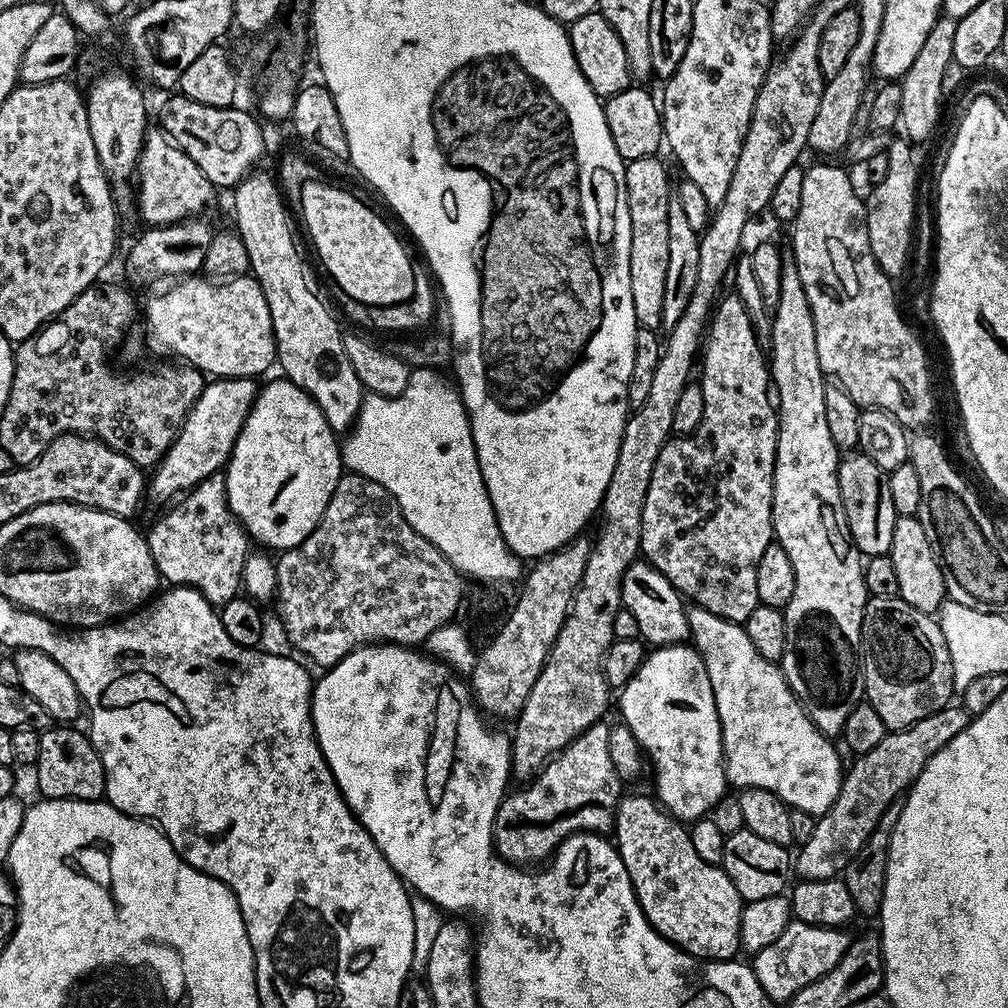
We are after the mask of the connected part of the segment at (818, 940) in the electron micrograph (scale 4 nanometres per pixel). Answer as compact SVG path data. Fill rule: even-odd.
M788 924L782 938L770 942L766 950L755 953L751 961L752 971L755 972L762 990L777 1002L791 1000L794 994L798 994L798 990L802 990L802 986L810 986L810 982L822 978L822 974L838 966L850 943L850 936L846 933L847 931L838 928L823 928L813 924Z

